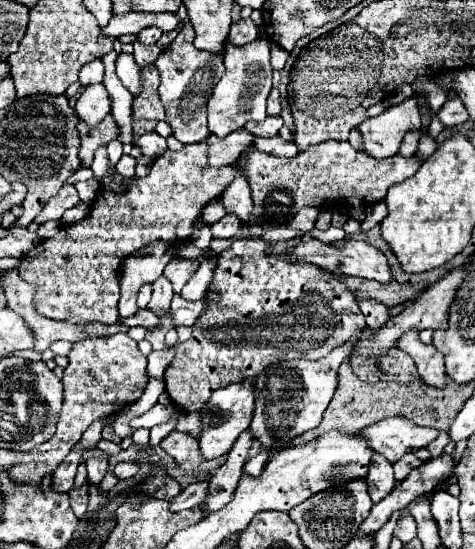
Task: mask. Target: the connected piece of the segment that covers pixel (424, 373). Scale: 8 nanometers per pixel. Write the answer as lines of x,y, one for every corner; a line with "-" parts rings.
410,329
408,333
404,333
396,341
396,347
406,351
414,359
414,363
418,367
418,373
424,379
424,383
434,385
434,387
444,387
444,383
446,383
444,359
432,345
424,345
420,341
416,329

